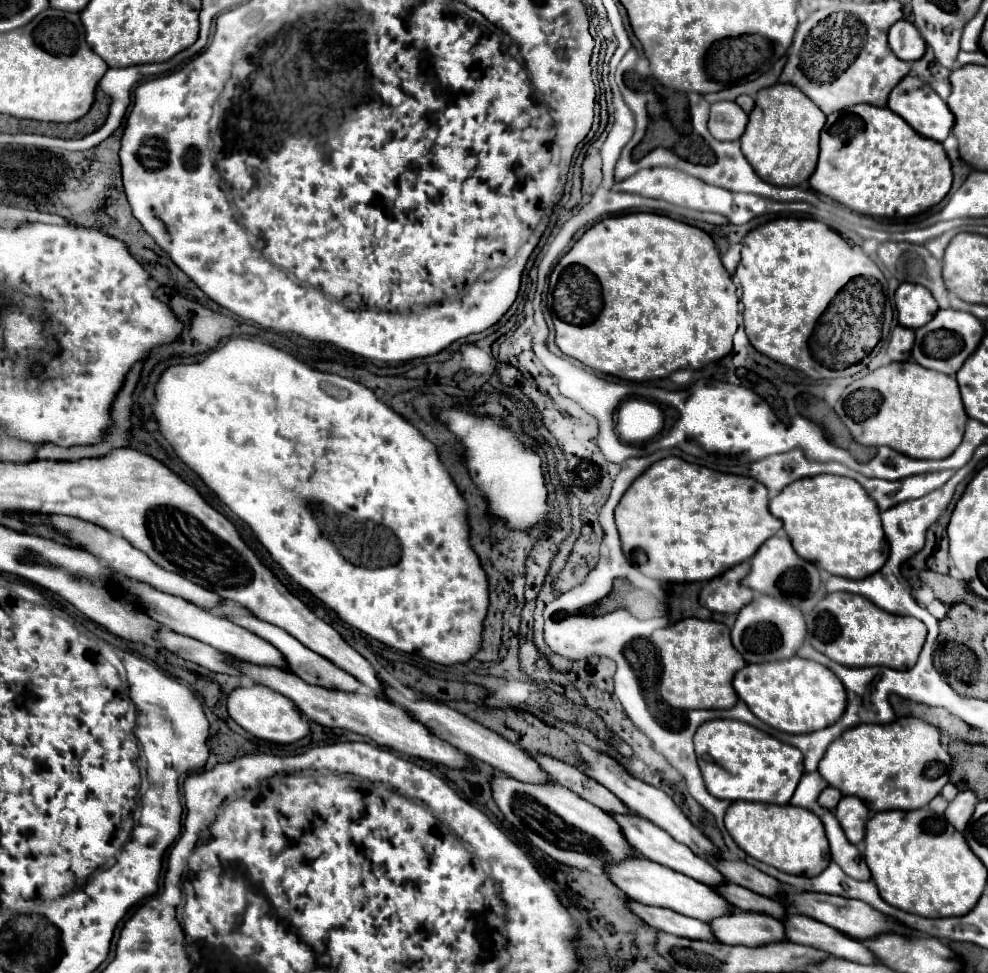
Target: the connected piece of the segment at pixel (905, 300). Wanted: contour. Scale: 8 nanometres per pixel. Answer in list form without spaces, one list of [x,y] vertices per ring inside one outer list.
[[[900,283],[895,292],[895,308],[900,325],[918,329],[936,315],[938,303],[926,287],[916,283]]]

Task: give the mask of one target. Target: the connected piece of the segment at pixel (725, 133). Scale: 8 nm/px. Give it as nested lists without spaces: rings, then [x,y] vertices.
[[[720,101],[710,107],[708,129],[714,139],[738,141],[746,129],[748,115],[734,101]]]

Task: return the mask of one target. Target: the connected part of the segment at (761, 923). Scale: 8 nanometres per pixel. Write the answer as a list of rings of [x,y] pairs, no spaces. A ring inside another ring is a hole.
[[[732,909],[728,915],[708,921],[714,937],[730,945],[764,945],[764,941],[784,941],[782,921],[754,911]]]

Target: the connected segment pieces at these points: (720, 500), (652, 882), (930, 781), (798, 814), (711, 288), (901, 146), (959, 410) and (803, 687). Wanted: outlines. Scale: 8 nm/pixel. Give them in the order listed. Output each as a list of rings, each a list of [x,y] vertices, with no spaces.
[[[666,457],[656,461],[628,487],[616,507],[616,525],[624,555],[630,557],[630,553],[636,551],[644,553],[646,559],[642,565],[638,565],[644,575],[670,583],[702,582],[752,557],[766,539],[782,529],[782,521],[772,517],[768,510],[770,499],[762,483],[756,483],[750,477],[700,467],[680,457]]]
[[[638,855],[628,857],[626,861],[608,865],[608,869],[604,869],[604,873],[630,899],[640,901],[644,905],[668,907],[676,913],[682,913],[682,915],[688,915],[688,917],[694,917],[700,921],[708,921],[708,917],[714,917],[714,913],[720,913],[720,909],[728,909],[728,903],[720,895],[716,895],[712,887],[708,887],[696,879],[690,879],[682,873],[674,873],[672,869],[652,863],[648,859],[642,859]]]
[[[900,717],[888,725],[856,725],[828,747],[818,765],[818,773],[842,795],[860,797],[870,807],[880,797],[882,805],[876,805],[876,811],[928,805],[948,783],[950,769],[952,759],[940,743],[938,729],[916,717]]]
[[[736,801],[728,807],[724,825],[730,837],[758,861],[772,865],[790,875],[816,877],[828,863],[828,839],[824,837],[822,821],[808,809],[794,805],[752,805],[748,801]]]
[[[656,213],[606,217],[592,225],[558,261],[554,267],[556,277],[560,277],[568,265],[584,265],[584,269],[600,281],[600,297],[604,297],[604,305],[600,305],[600,313],[596,313],[592,325],[572,325],[568,313],[564,313],[564,301],[552,303],[556,345],[562,353],[578,359],[586,367],[624,381],[642,383],[664,379],[672,371],[686,367],[702,369],[732,351],[732,335],[738,329],[738,295],[712,237],[702,229]]]
[[[854,105],[820,135],[820,157],[810,187],[844,207],[880,219],[914,217],[938,205],[952,187],[952,165],[942,143],[920,137],[888,107]]]
[[[890,363],[850,383],[834,411],[862,445],[886,445],[914,459],[944,459],[962,441],[968,415],[954,377],[916,363]]]
[[[802,657],[746,665],[736,673],[734,689],[758,719],[786,733],[824,729],[834,725],[846,709],[846,689],[840,679],[828,667]]]

